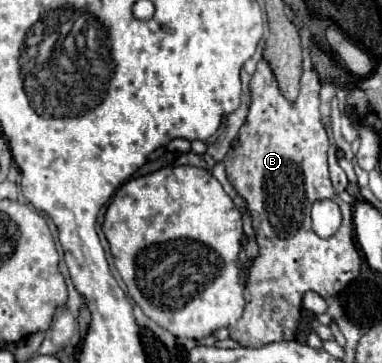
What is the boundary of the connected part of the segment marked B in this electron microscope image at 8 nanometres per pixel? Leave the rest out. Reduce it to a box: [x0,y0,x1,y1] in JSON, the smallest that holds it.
[223,59,361,347]

